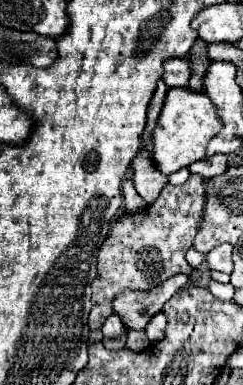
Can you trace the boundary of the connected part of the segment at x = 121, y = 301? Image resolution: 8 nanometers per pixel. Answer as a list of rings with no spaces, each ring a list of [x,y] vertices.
[[[179,274],[167,282],[163,282],[159,288],[151,288],[147,292],[119,292],[113,298],[113,314],[117,314],[123,324],[131,330],[145,330],[149,320],[161,312],[163,304],[181,290],[189,278],[185,274]]]

